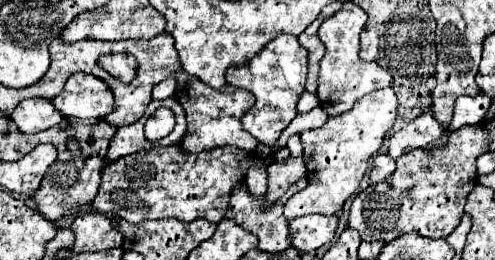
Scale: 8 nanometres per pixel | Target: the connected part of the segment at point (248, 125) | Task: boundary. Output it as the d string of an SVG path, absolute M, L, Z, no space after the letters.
M279 35L277 39L269 41L265 49L257 53L257 57L253 57L249 63L227 69L229 85L243 87L257 97L255 105L241 117L243 129L251 133L259 143L269 147L271 153L279 149L277 141L283 129L287 129L287 125L297 115L295 105L301 93L305 91L305 69L307 69L307 53L295 35Z

